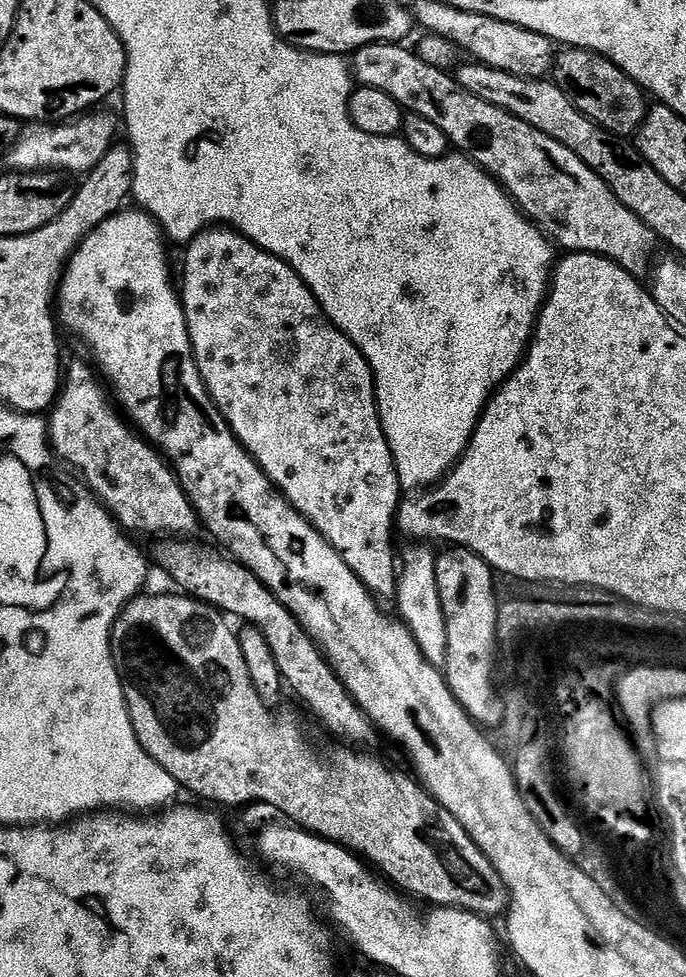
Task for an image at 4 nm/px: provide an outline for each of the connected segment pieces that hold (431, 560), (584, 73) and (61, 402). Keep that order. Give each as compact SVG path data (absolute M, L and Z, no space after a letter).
M408 546L399 557L394 605L400 611L399 619L410 630L414 642L418 642L418 650L422 650L429 663L440 666L446 658L446 622L435 577L437 553L428 548L431 547Z
M565 47L557 55L550 76L583 116L590 118L598 127L605 128L612 135L621 138L635 137L644 125L644 116L650 107L649 97L644 89L638 87L605 56L591 52L588 48Z
M76 360L69 368L67 365L66 383L47 421L53 453L77 472L75 475L112 513L112 519L125 533L160 536L156 538L191 537L191 532L198 528L198 517L172 465L138 435L135 427L125 423L101 377L88 364Z

